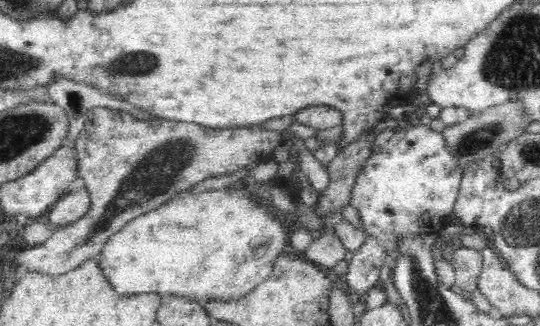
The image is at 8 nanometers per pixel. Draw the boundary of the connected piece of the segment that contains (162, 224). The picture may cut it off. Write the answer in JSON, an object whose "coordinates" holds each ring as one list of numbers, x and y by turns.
{"coordinates":[[244,190,188,194,132,218,120,232,108,239,98,256,99,265,118,294,157,292,198,301,212,298,236,300,270,276,276,259,288,244,284,218,280,222,280,216,276,218,276,215,276,212,272,212,268,206,262,206,252,194]]}

